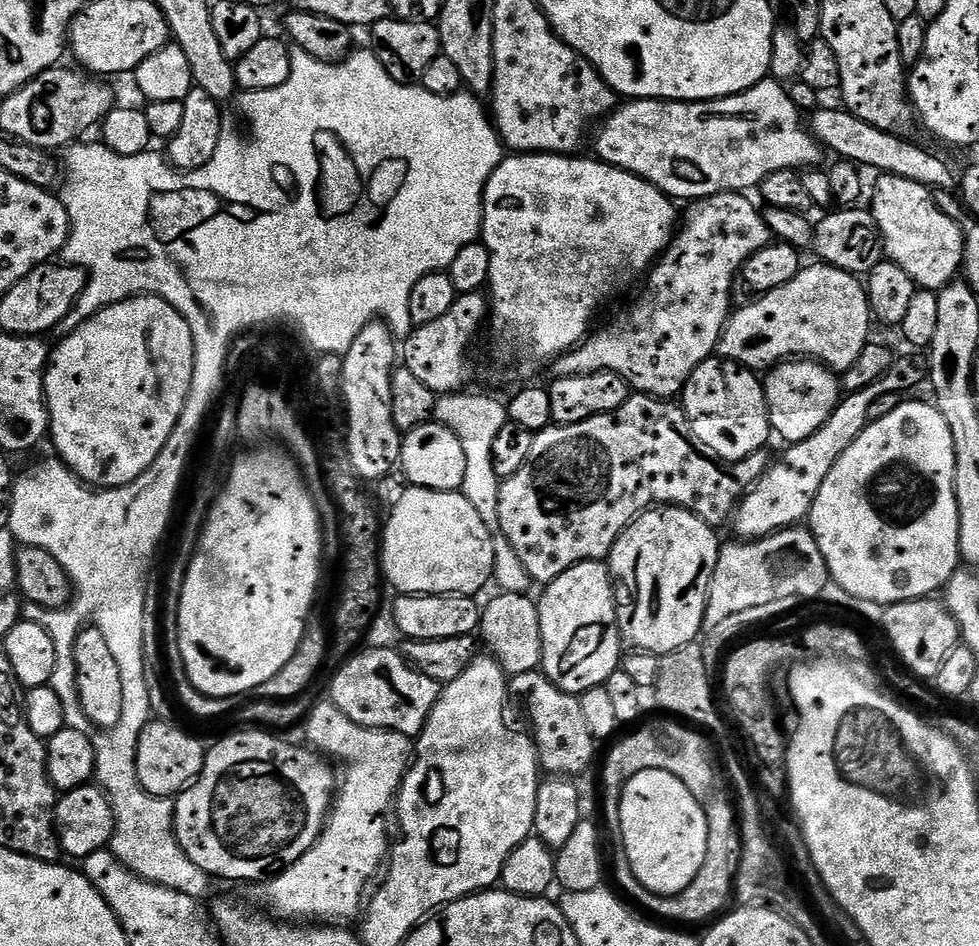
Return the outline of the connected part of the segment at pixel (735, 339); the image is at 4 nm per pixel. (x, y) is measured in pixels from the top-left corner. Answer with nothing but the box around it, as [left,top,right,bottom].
[719,262,874,374]

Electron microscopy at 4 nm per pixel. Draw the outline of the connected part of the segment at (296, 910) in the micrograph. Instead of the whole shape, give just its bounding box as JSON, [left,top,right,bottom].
[256,702,414,922]

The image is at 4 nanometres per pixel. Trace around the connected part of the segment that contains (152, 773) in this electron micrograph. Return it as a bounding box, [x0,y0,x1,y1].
[138,719,205,798]

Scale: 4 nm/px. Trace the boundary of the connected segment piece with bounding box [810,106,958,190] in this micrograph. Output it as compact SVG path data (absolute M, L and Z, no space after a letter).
M843 107L818 109L812 120L810 116L810 131L812 137L820 143L821 149L828 151L829 148L833 157L841 161L852 161L865 169L877 168L877 173L901 176L906 178L906 182L918 182L918 186L926 186L929 190L957 187L957 173L952 173L951 166L942 157L927 152L922 145L915 144L912 138L895 136L892 132L870 126L870 122L862 122L862 118Z

